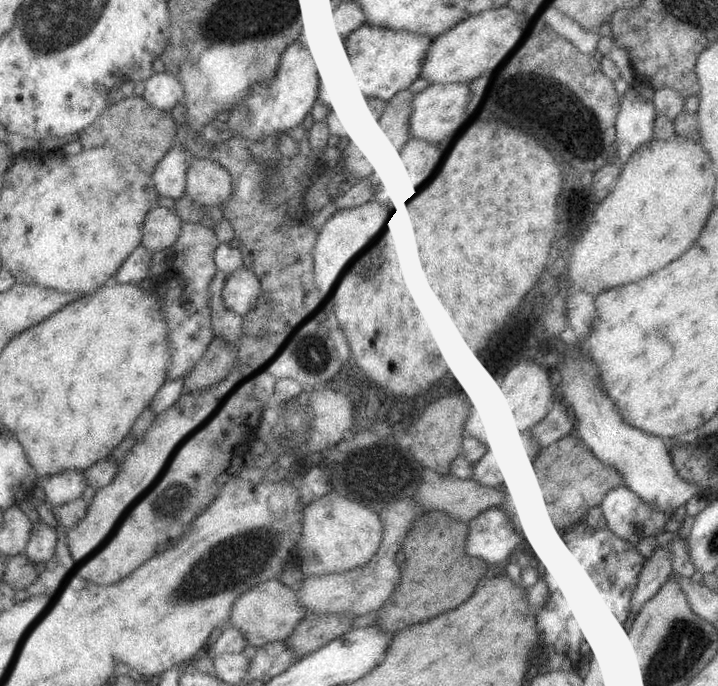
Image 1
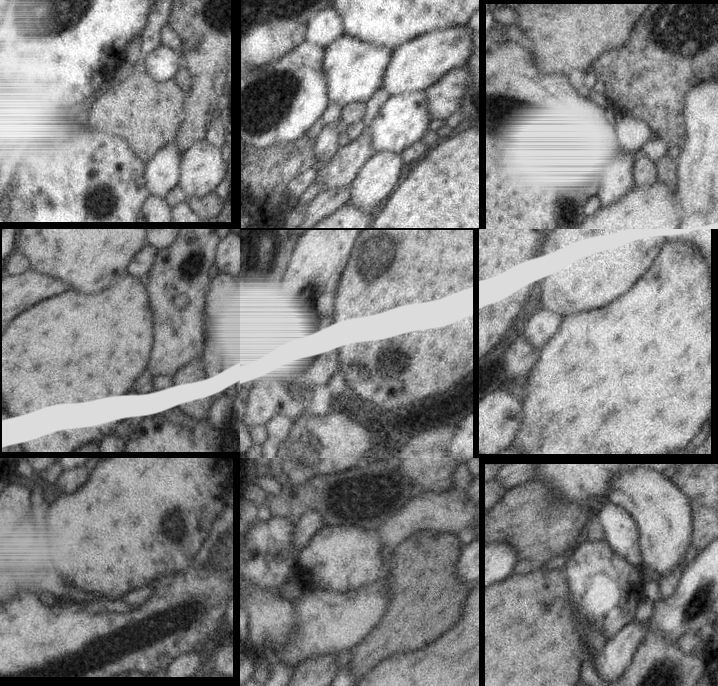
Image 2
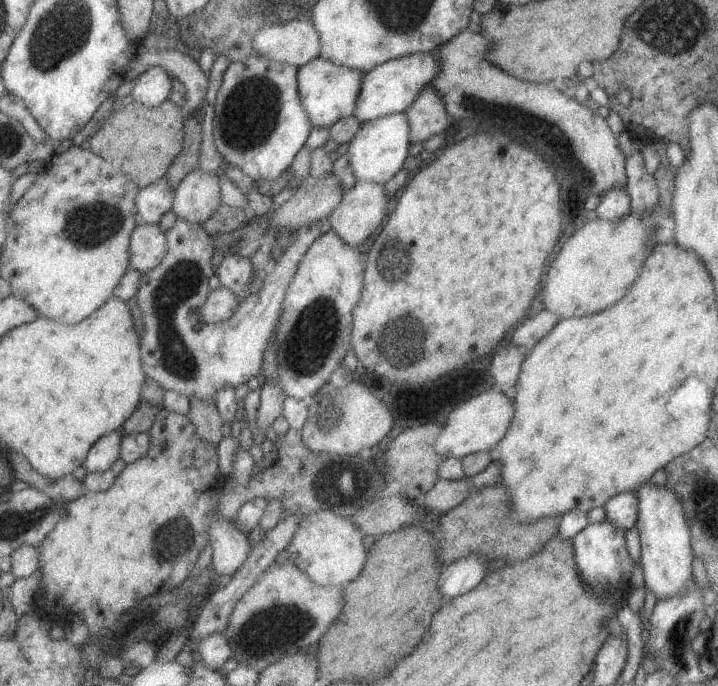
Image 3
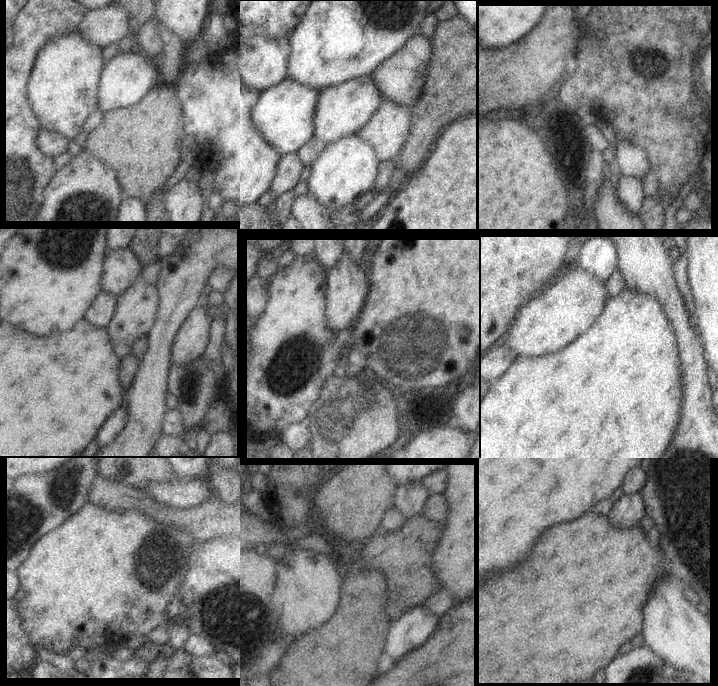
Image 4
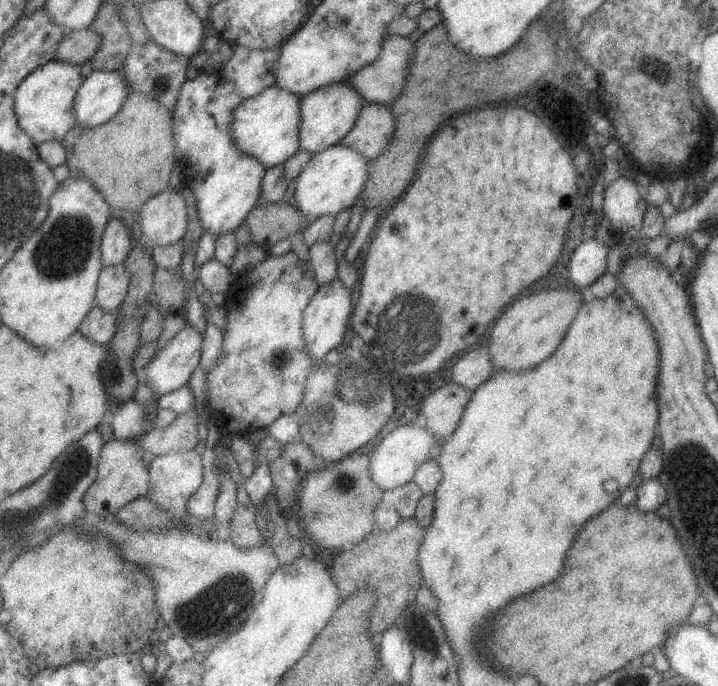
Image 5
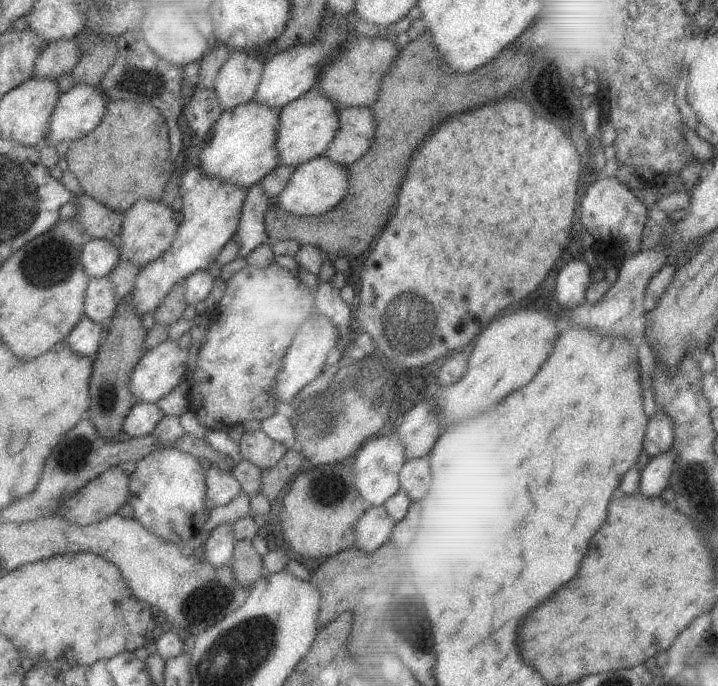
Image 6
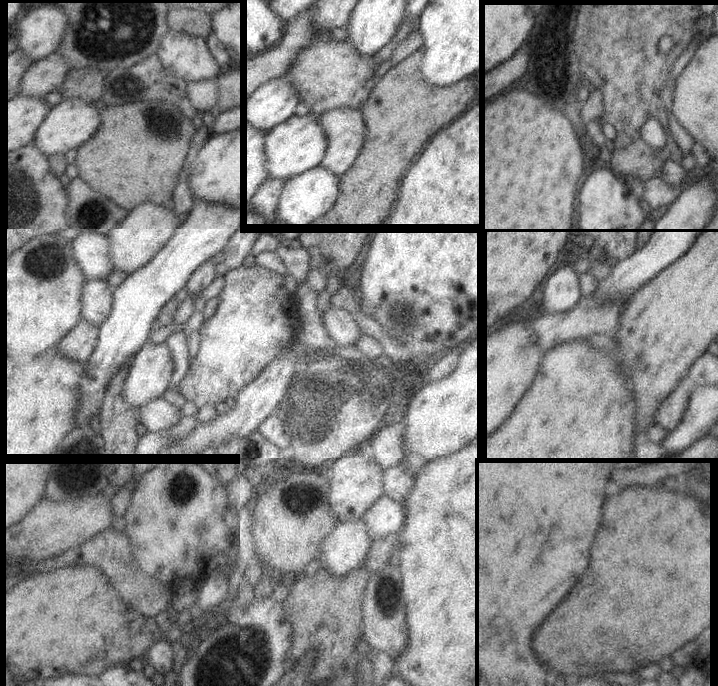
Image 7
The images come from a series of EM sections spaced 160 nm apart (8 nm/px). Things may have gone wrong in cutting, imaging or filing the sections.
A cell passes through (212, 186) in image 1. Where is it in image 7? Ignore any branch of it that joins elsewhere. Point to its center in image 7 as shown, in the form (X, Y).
(150, 228)

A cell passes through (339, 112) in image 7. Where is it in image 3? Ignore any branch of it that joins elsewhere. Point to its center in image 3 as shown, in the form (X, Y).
(426, 116)

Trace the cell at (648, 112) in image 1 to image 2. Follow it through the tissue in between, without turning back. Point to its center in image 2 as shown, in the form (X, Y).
(616, 180)

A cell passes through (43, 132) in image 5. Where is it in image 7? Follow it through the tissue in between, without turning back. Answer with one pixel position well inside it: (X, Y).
(14, 126)

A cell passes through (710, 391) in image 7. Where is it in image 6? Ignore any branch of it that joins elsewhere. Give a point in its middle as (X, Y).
(655, 478)

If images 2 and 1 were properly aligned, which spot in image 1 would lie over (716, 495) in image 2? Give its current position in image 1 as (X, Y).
(716, 471)

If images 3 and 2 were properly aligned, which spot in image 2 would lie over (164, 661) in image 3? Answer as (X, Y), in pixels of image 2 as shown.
(165, 669)

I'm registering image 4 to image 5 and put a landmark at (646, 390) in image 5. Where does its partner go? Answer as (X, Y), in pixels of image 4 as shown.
(648, 398)

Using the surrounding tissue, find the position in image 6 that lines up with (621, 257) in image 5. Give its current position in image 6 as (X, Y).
(621, 257)

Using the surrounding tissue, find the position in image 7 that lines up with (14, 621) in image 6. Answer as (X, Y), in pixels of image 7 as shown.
(21, 635)

